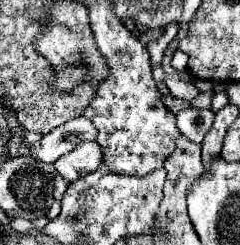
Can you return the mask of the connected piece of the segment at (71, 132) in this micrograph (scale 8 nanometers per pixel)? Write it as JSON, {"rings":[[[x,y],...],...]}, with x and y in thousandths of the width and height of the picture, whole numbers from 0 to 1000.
{"rings":[[[313,478],[213,543],[196,543],[163,584],[113,592],[113,641],[146,641],[171,665],[229,665],[254,633],[288,624],[338,576],[396,576],[404,535],[354,478]]]}

